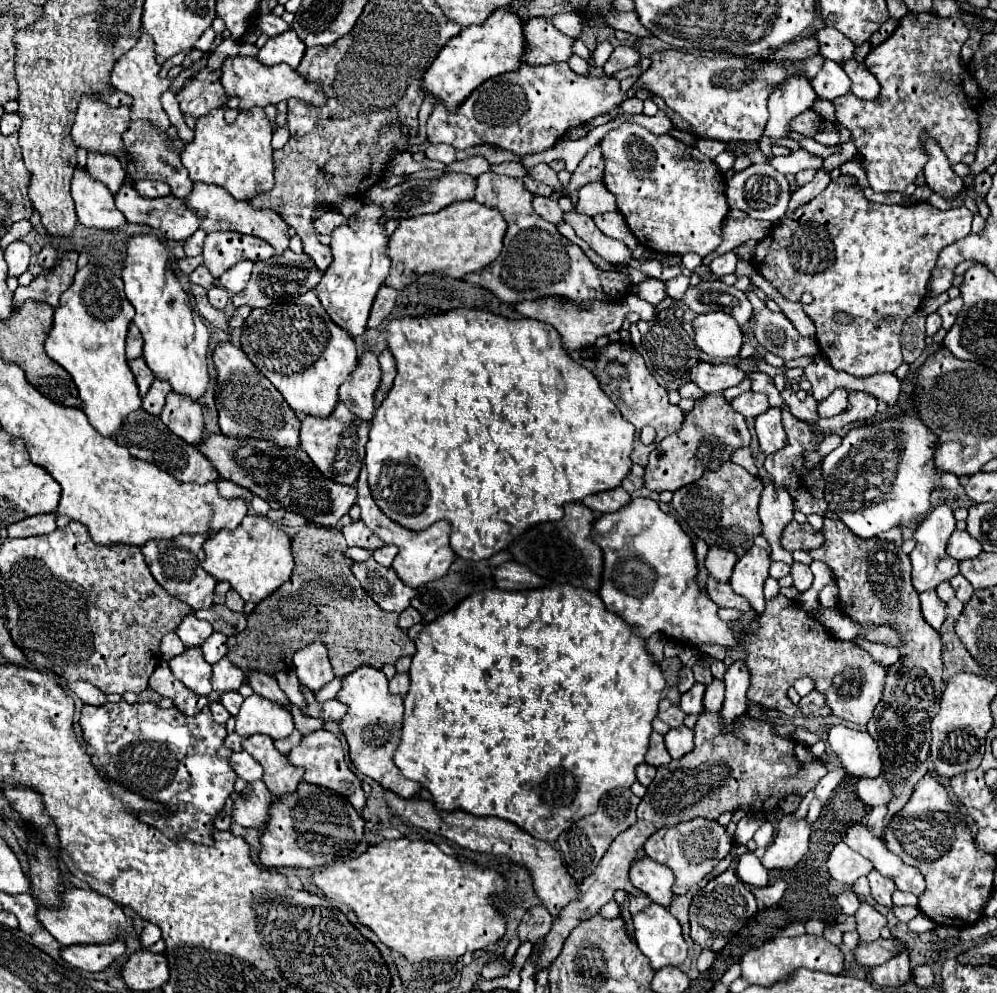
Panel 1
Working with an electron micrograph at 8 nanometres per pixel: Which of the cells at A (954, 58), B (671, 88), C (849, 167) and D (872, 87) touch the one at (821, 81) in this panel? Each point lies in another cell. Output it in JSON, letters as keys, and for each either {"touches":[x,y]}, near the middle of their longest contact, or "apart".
{"A":{"touches":[840,96]},"B":{"touches":[819,69]},"C":"apart","D":{"touches":[848,76]}}

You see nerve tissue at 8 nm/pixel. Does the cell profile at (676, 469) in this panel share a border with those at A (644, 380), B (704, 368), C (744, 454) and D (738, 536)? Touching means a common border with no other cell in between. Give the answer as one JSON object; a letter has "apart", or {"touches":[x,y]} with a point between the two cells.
{"A":{"touches":[663,439]},"B":{"touches":[713,393]},"C":{"touches":[736,449]},"D":{"touches":[701,475]}}

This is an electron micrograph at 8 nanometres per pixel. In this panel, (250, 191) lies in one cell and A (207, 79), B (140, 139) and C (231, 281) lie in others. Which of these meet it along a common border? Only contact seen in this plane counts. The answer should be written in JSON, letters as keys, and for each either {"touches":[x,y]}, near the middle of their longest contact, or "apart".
{"A":{"touches":[210,111]},"B":{"touches":[186,169]},"C":"apart"}

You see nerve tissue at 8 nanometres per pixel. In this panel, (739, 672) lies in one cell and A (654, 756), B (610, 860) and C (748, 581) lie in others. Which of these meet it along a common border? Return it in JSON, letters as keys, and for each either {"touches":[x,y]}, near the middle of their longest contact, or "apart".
{"A":"apart","B":{"touches":[733,723]},"C":"apart"}

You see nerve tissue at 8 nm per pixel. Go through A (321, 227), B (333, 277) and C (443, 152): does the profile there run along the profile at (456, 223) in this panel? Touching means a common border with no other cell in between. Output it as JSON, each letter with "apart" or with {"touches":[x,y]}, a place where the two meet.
{"A":"apart","B":{"touches":[389,258]},"C":"apart"}

